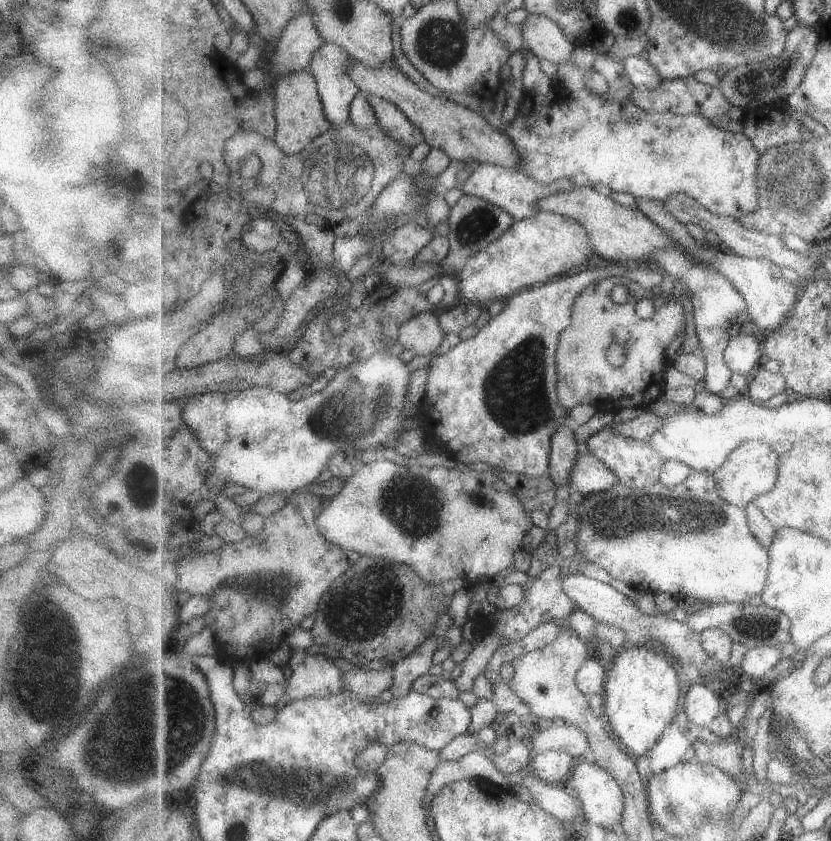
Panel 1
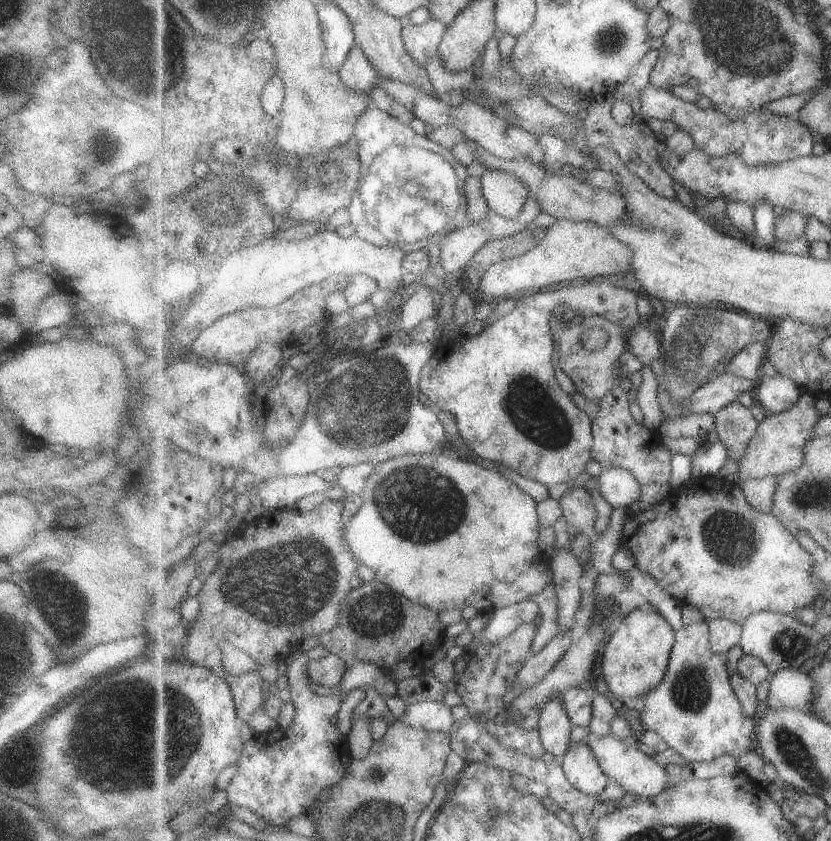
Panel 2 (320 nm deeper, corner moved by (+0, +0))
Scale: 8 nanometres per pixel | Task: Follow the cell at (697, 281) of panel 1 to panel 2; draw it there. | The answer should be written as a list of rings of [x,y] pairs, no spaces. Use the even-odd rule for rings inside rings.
[[[731,402],[725,409],[715,414],[715,426],[718,438],[725,442],[729,458],[739,462],[756,434],[760,422],[755,420],[751,410],[741,402]]]

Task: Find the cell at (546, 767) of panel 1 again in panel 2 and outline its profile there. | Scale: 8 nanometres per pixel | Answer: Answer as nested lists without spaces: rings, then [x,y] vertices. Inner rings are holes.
[[[560,697],[551,699],[540,709],[540,721],[538,732],[543,748],[553,755],[556,760],[563,758],[572,746],[571,732],[573,724],[569,720],[569,714],[565,711]]]

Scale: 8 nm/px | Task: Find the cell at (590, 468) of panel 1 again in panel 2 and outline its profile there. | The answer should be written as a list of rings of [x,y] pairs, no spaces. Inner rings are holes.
[[[620,467],[603,468],[598,487],[602,498],[613,508],[629,509],[641,498],[641,484],[637,478]]]

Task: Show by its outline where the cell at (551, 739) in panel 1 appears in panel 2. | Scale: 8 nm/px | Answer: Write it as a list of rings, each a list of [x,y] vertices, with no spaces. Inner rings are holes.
[[[590,733],[579,742],[587,744],[593,750],[597,762],[600,762],[600,766],[604,770],[605,775],[608,776],[609,781],[619,784],[627,794],[640,794],[651,798],[658,796],[671,786],[669,782],[671,777],[665,771],[665,768],[659,762],[655,762],[652,756],[643,754],[633,743],[621,742],[612,734],[611,736],[605,736],[605,738],[599,738]]]

